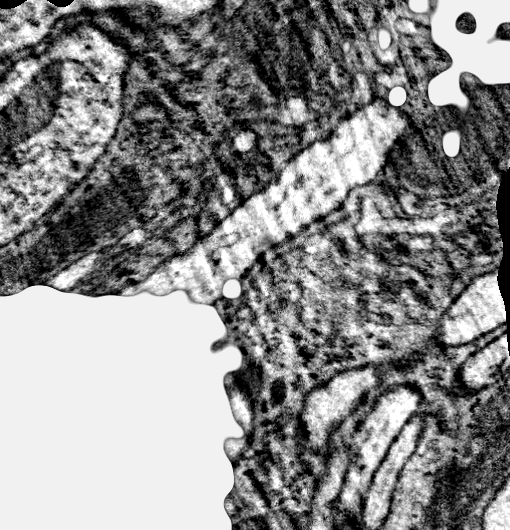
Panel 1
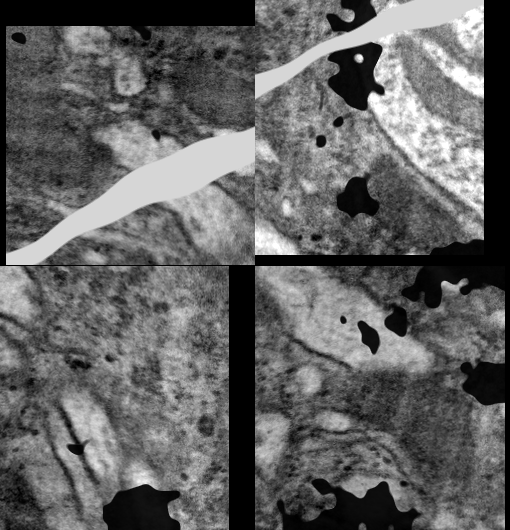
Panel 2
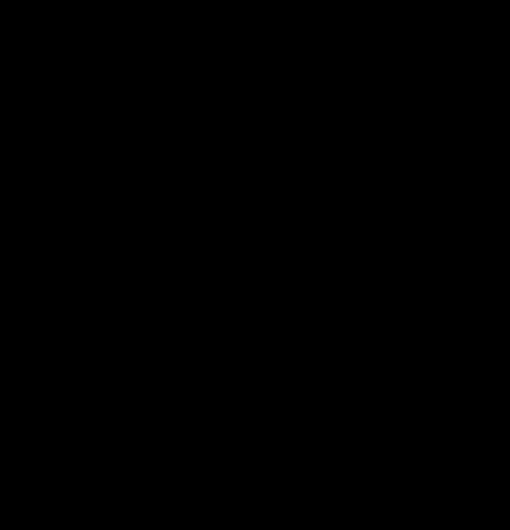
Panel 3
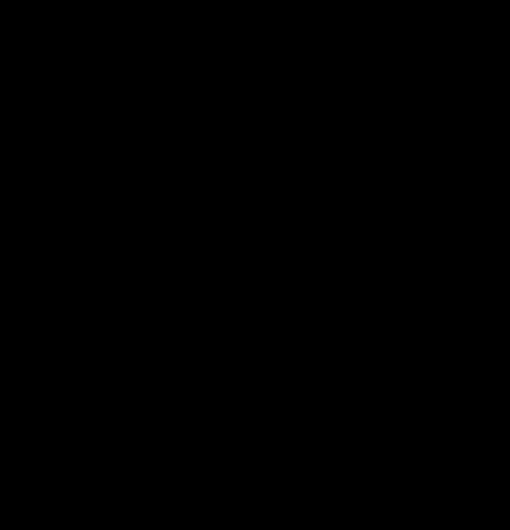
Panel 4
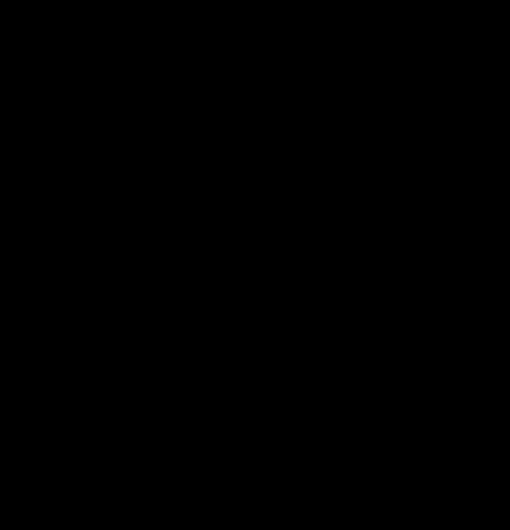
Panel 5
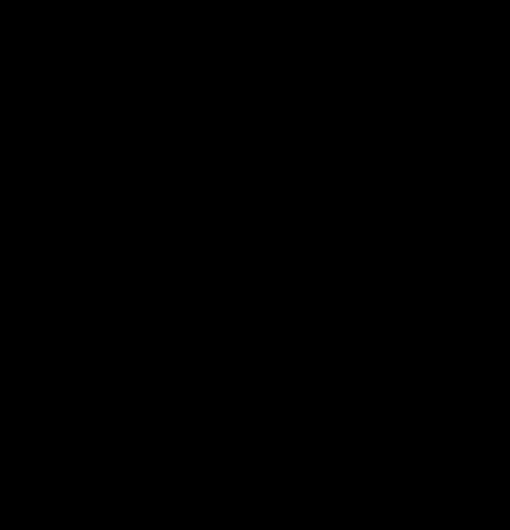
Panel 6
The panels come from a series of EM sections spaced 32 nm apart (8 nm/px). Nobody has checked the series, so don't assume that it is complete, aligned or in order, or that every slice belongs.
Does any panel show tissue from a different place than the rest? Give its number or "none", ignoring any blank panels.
none

